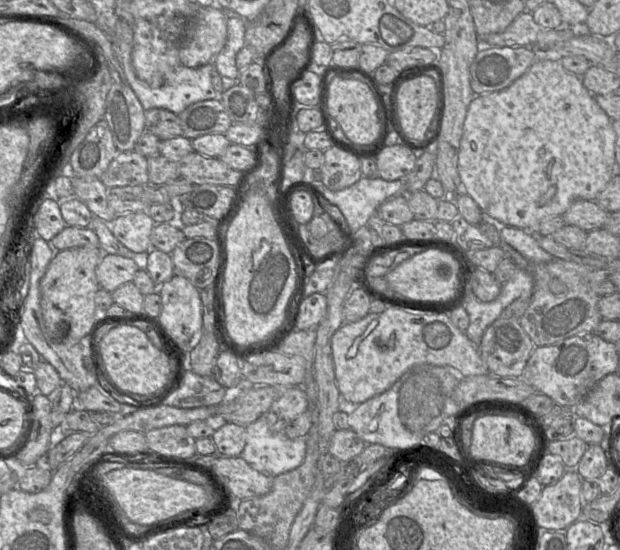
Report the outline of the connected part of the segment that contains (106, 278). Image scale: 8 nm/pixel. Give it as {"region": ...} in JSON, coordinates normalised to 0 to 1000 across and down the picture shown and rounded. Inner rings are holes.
{"region":[[[168,462],[155,487],[155,505],[161,524],[181,533],[195,518],[215,513],[229,475],[187,462]]]}

